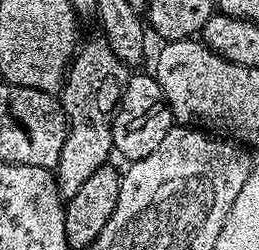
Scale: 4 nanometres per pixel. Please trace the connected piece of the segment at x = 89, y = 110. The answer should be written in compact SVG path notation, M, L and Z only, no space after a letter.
M99 38L91 40L74 53L65 79L61 85L61 103L67 116L67 137L61 146L61 156L57 165L59 193L65 198L77 194L77 189L89 179L93 170L104 167L113 156L111 146L111 120L115 107L127 84L128 65L124 64L113 50Z

